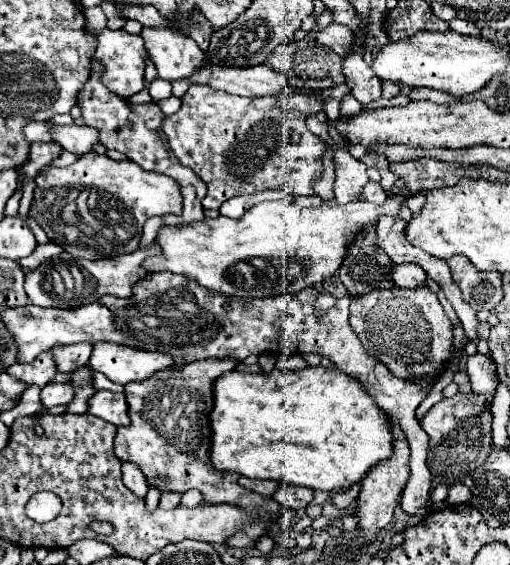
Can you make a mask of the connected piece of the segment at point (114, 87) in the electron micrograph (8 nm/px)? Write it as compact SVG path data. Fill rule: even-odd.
M103 29L97 37L97 51L95 51L95 59L99 59L99 63L103 63L103 85L119 95L121 99L129 99L131 95L139 93L141 89L145 89L143 85L143 75L145 75L145 57L147 57L147 49L143 45L141 35L131 35L123 29L119 31L111 31L111 29Z

